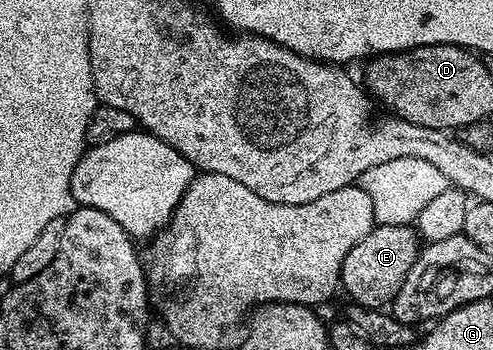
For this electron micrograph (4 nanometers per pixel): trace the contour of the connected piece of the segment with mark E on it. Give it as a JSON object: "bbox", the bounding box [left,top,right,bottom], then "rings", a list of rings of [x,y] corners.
{"bbox":[340,225,419,310],"rings":[[[374,225],[373,230],[367,232],[351,252],[347,252],[347,260],[343,260],[340,289],[349,293],[348,301],[365,310],[388,307],[399,292],[407,272],[411,272],[411,264],[415,264],[419,253],[417,242],[419,235],[412,225]]]}

